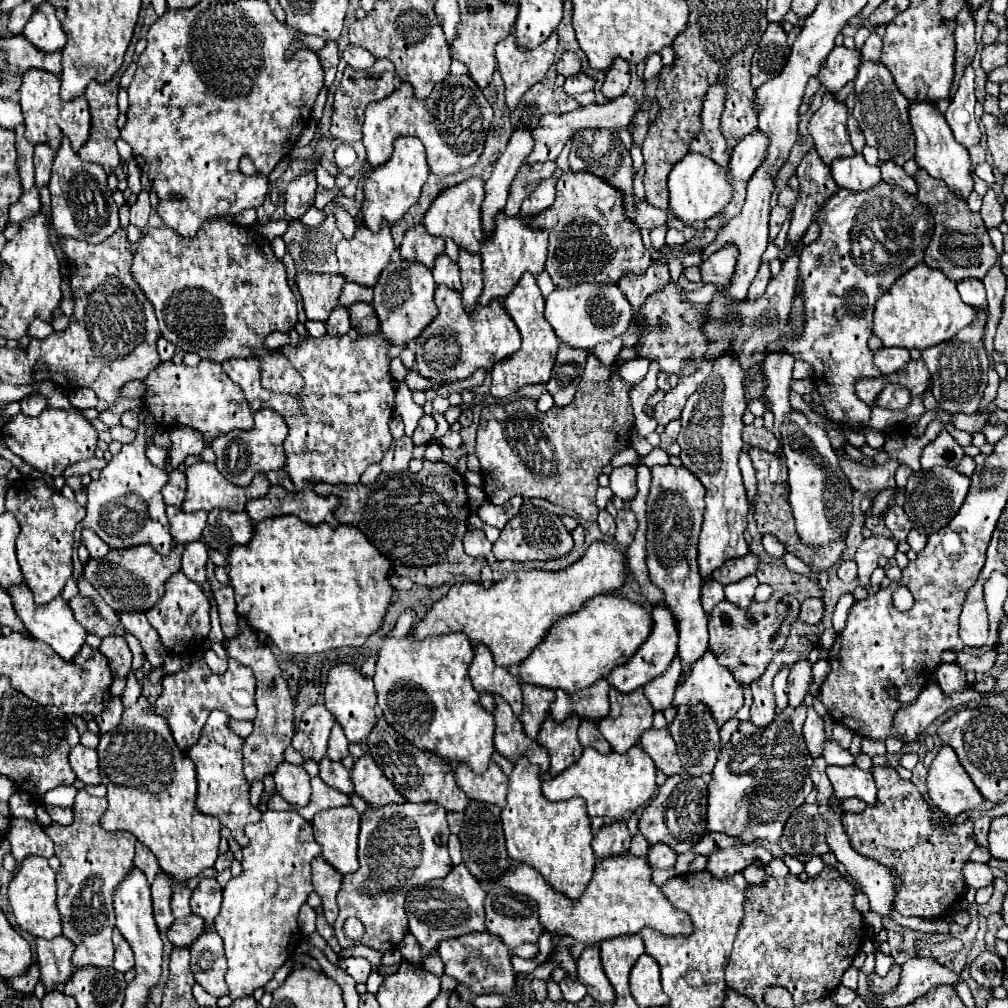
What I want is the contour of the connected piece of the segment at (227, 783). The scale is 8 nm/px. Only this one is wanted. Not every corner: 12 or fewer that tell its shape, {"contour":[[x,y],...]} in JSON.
{"contour":[[211,711],[189,749],[197,811],[215,815],[245,847],[249,803],[243,739]]}

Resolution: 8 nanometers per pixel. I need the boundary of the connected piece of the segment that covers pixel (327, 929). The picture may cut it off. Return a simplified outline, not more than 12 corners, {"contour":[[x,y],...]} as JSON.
{"contour":[[317,917],[317,933],[335,953],[341,951],[333,927]]}

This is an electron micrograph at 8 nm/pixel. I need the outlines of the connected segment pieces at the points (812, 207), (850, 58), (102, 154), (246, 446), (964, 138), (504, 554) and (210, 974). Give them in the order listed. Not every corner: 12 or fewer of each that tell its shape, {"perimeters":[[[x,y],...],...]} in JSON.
{"perimeters":[[[811,149],[799,163],[799,195],[785,251],[799,245],[815,213],[837,191],[831,167]],[[833,47],[819,69],[819,83],[837,93],[857,77],[861,53]],[[113,81],[85,89],[91,133],[83,161],[113,173],[121,163],[117,91]],[[255,411],[253,431],[213,439],[219,473],[249,485],[285,467],[285,421]],[[965,67],[945,119],[965,149],[979,143],[975,73]],[[533,503],[503,527],[495,559],[547,561],[573,549],[555,513]],[[207,931],[189,945],[195,981],[227,995],[221,937]]]}

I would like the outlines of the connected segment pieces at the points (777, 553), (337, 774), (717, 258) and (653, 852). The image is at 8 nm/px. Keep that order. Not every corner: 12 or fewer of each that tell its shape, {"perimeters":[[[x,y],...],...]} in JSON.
{"perimeters":[[[763,535],[763,547],[777,559],[785,553],[773,535]],[[339,761],[319,763],[319,777],[343,793],[353,793],[351,775]],[[727,243],[699,267],[705,283],[729,285],[737,247]],[[665,843],[649,847],[645,859],[651,869],[671,869],[677,853]]]}

